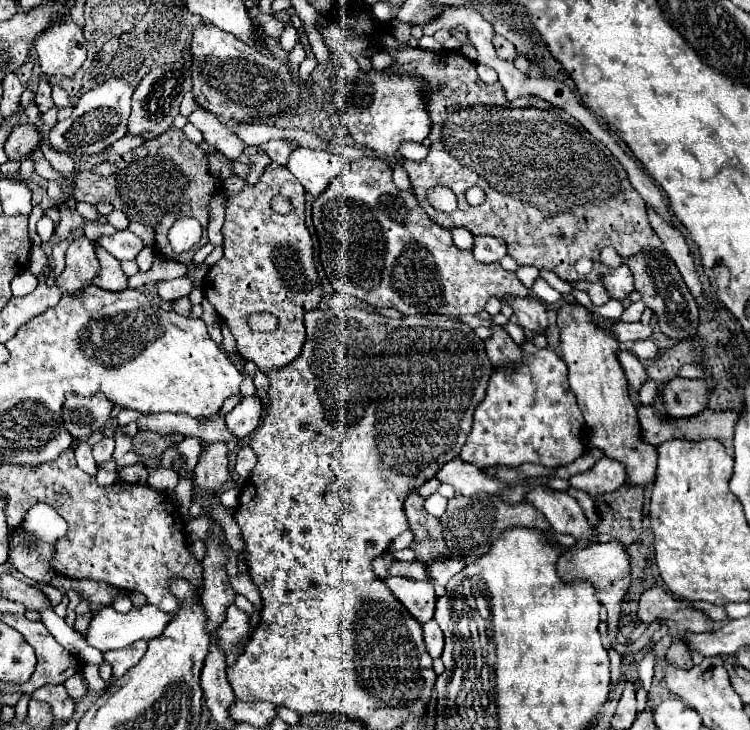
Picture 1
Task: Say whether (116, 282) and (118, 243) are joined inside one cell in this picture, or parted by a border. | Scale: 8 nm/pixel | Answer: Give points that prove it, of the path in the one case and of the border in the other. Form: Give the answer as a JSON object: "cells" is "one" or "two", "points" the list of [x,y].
{"cells":"two","points":[[99,243],[102,245],[102,248],[105,248],[112,256],[114,256],[114,258],[116,258],[116,260],[119,260],[121,263]]}

